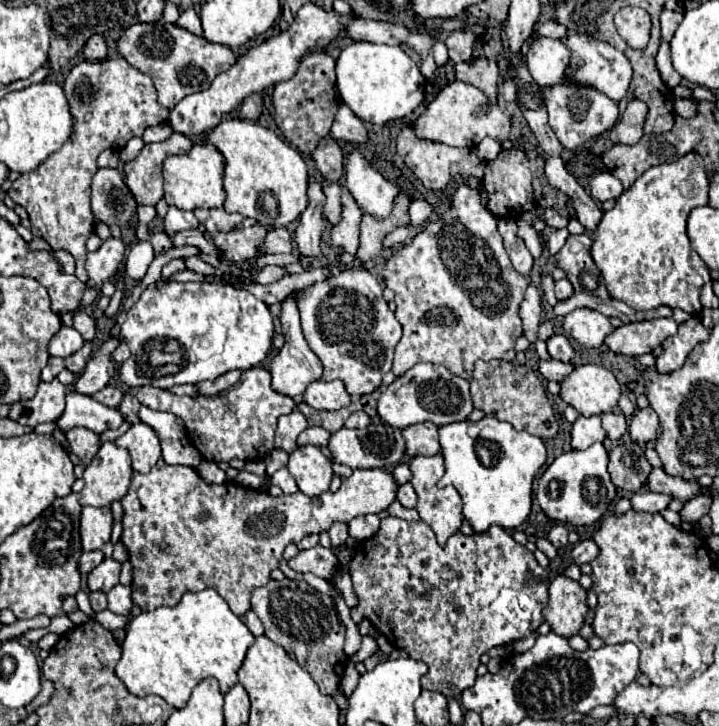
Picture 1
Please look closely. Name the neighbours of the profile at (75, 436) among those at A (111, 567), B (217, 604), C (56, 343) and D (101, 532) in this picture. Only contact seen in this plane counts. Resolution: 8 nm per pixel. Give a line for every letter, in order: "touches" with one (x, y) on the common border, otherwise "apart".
A: apart
B: apart
C: apart
D: apart

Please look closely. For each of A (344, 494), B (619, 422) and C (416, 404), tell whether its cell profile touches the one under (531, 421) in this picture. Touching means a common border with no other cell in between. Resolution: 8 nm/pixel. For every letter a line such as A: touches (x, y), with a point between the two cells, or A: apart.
A: apart
B: apart
C: touches (471, 394)

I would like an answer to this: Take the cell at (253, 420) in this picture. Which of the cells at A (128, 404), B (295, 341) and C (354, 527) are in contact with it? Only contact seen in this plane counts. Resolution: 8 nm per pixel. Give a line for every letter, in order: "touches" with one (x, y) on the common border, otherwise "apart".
A: touches (136, 398)
B: touches (278, 391)
C: apart

